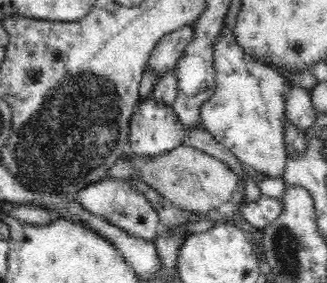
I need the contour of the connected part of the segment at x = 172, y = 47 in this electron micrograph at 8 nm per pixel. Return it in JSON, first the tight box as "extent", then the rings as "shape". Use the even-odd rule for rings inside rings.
{"extent":[148,24,195,80],"shape":[[[194,24],[185,25],[167,34],[158,42],[148,63],[148,70],[155,71],[158,80],[161,80],[167,72],[176,69],[186,47],[194,38],[193,32],[195,32]]]}

